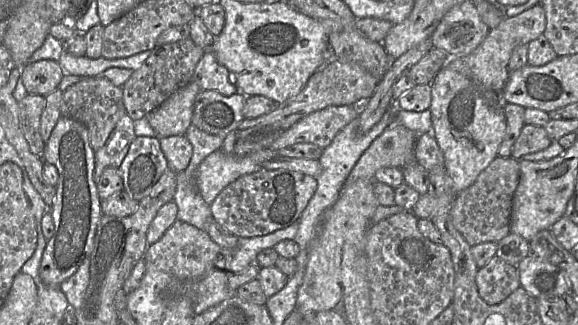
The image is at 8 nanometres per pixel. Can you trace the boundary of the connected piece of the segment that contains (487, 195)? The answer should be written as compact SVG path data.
M497 156L471 186L456 195L450 210L451 219L470 246L485 242L498 243L511 233L512 203L519 181L519 162L511 157Z

